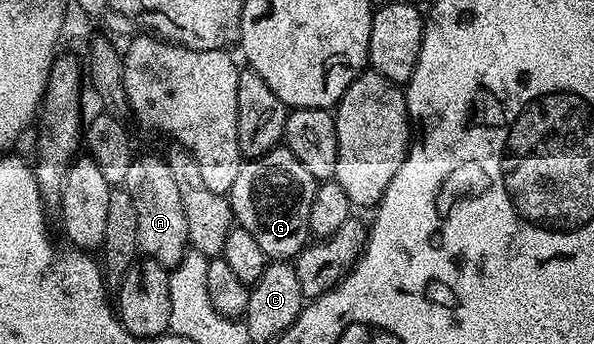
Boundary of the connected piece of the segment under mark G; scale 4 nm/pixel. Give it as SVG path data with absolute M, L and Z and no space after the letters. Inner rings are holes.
M286 145L274 147L272 151L266 151L261 157L249 159L244 162L237 173L237 181L233 181L229 192L231 201L231 214L238 226L244 227L261 245L261 253L267 255L271 261L291 261L307 246L311 235L309 225L309 209L313 209L313 197L317 181L297 157L293 157L291 150Z

